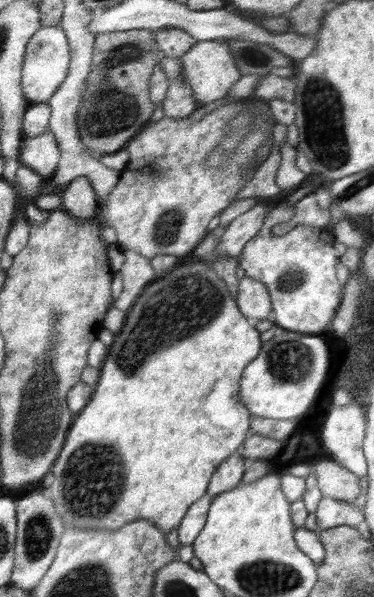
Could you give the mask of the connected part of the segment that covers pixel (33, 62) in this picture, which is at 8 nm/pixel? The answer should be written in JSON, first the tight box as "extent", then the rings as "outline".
{"extent":[21,25,71,104],"outline":[[[60,25],[42,27],[26,46],[21,71],[21,94],[28,104],[47,102],[63,84],[71,68],[71,44]]]}

